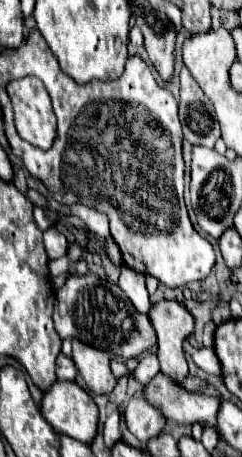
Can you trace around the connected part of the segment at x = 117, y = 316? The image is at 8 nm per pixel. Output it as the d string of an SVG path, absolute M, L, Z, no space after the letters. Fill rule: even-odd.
M71 275L61 289L55 291L53 305L53 321L55 331L61 339L81 339L87 345L109 351L115 357L131 359L145 351L149 351L155 343L155 329L149 323L149 317L137 313L127 295L119 285L101 281L97 275ZM85 279L89 279L85 283Z

